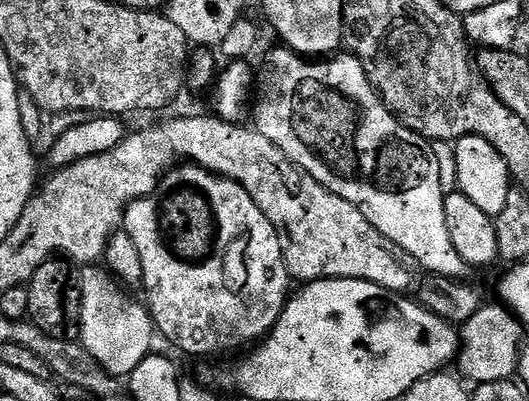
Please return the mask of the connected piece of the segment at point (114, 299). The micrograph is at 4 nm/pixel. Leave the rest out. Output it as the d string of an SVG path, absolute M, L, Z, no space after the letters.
M86 264L80 268L78 279L81 291L80 342L110 374L128 377L135 365L151 353L149 346L155 328L148 306L140 298L132 299L129 296L132 294L104 266Z

